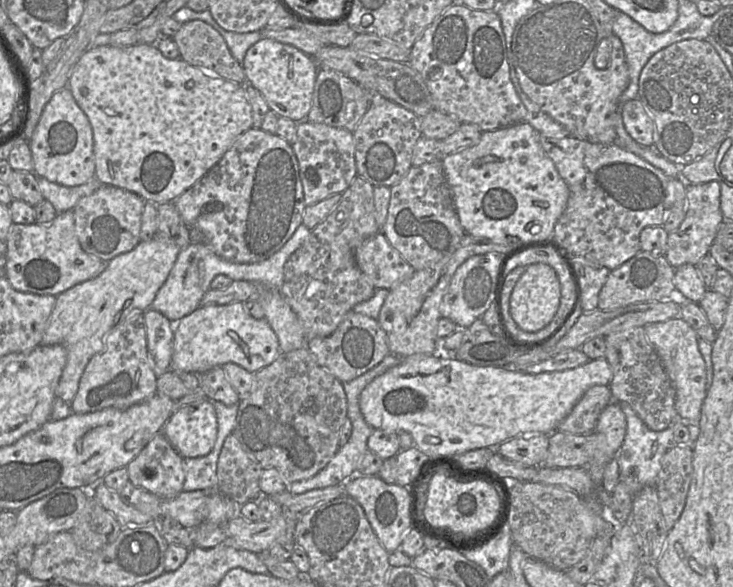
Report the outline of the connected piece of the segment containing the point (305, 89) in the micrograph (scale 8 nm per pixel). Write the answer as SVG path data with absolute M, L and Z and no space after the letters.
M262 38L247 50L241 64L245 81L261 93L271 111L295 122L307 120L319 69L313 57L292 45Z

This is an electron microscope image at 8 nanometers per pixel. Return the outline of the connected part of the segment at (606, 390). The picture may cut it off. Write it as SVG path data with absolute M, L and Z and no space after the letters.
M596 385L589 388L557 430L575 435L591 433L603 409L613 401L609 386Z

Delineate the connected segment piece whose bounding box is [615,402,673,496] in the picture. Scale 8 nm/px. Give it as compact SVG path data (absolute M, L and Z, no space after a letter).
M619 402L626 418L626 434L621 448L616 454L620 480L626 484L634 496L646 486L655 486L661 470L661 458L671 448L673 428L662 431L649 429L627 402Z

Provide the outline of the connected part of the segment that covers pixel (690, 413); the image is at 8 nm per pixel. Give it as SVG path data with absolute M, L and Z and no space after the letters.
M682 318L647 324L644 331L675 388L675 409L678 415L684 424L697 425L708 388L706 364L699 351L697 333Z

